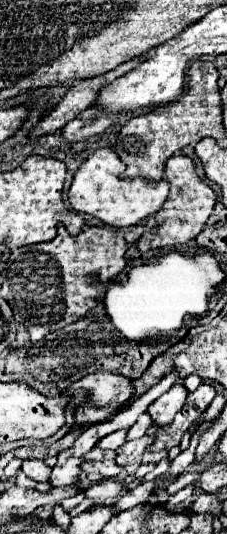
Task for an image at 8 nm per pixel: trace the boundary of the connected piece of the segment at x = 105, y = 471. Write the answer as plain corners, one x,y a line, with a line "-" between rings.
100,460
100,462
82,462
82,470
88,472
98,472
104,478
114,478
118,474
122,474
124,470
114,462
114,460

